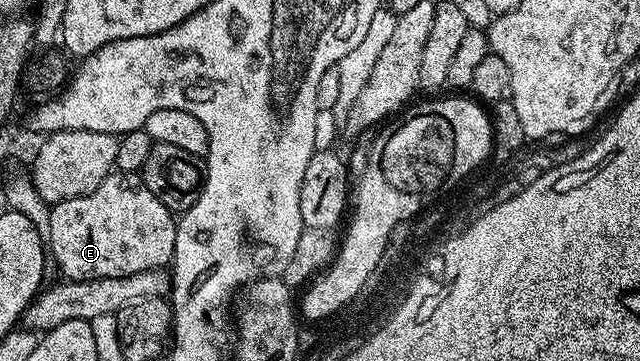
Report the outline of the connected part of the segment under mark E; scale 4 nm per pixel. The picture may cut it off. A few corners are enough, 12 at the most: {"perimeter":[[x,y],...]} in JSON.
{"perimeter":[[137,173],[49,208],[66,280],[164,268],[174,212]]}

